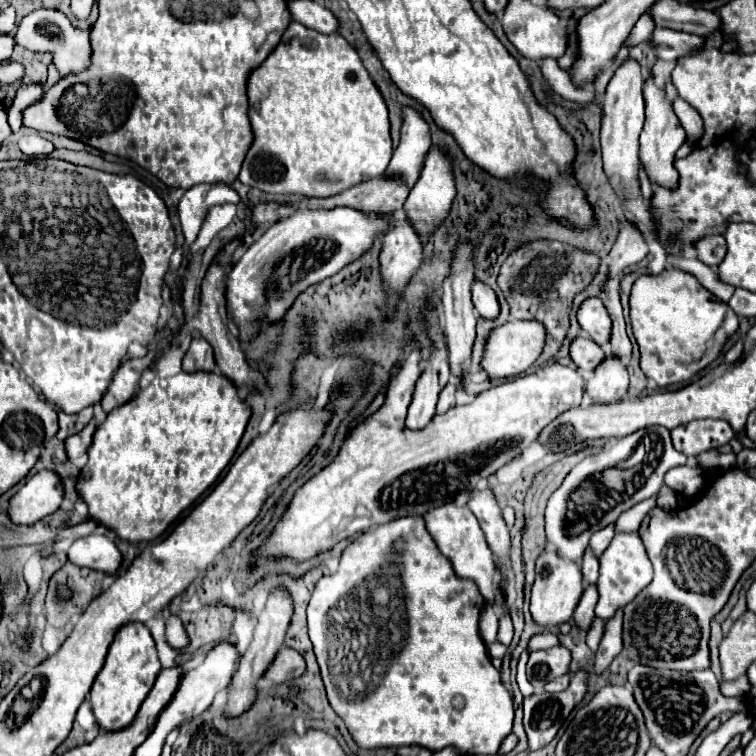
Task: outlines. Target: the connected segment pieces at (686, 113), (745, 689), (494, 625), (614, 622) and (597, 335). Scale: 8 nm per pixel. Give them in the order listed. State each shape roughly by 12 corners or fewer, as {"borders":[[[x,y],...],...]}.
{"borders":[[[680,96],[674,98],[674,112],[684,122],[686,142],[702,138],[702,118]],[[748,676],[724,682],[726,696],[744,696],[750,692]],[[494,606],[480,616],[480,636],[486,644],[496,640],[498,618]],[[622,610],[606,620],[594,670],[606,670],[622,650]],[[600,298],[578,308],[580,328],[600,346],[610,340],[610,316]]]}

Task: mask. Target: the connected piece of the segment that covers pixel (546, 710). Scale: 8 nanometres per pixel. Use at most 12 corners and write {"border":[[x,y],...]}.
{"border":[[586,672],[564,692],[524,698],[524,730],[532,750],[544,748],[586,694]]}

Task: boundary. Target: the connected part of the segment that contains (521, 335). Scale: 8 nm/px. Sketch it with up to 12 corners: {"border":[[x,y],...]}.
{"border":[[506,322],[490,332],[488,378],[524,372],[540,356],[544,326]]}

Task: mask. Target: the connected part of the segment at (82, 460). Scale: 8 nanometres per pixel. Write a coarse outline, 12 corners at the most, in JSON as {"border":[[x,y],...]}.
{"border":[[92,418],[84,432],[66,440],[72,464],[86,464],[98,422]]}

